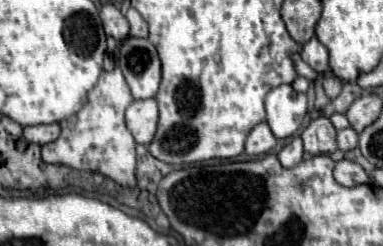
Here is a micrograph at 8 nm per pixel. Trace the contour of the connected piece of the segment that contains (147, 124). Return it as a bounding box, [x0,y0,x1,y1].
[125,98,157,144]

